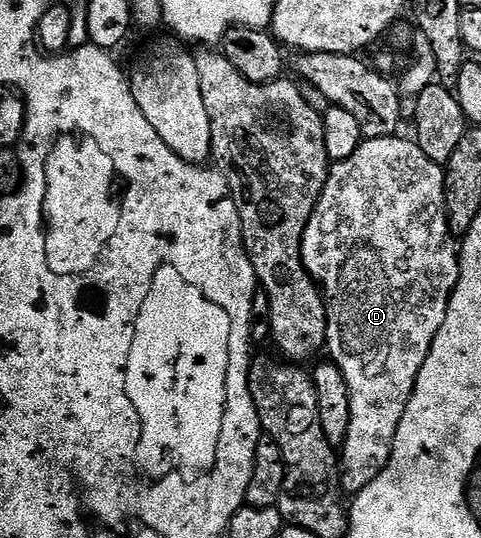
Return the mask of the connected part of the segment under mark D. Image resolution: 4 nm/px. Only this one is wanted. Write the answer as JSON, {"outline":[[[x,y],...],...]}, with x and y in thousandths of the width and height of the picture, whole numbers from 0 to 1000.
{"outline":[[[857,257],[834,258],[759,258],[730,292],[699,297],[684,312],[684,333],[676,340],[672,359],[651,390],[647,411],[638,411],[638,426],[630,433],[626,483],[638,507],[659,524],[676,552],[676,595],[680,597],[680,660],[701,684],[721,701],[721,723],[730,730],[730,790],[721,797],[717,822],[705,831],[705,866],[709,870],[709,909],[717,916],[740,916],[771,901],[780,887],[809,862],[813,835],[821,820],[821,805],[830,797],[830,783],[838,783],[838,768],[846,760],[846,745],[854,745],[854,730],[863,723],[863,708],[879,686],[879,671],[888,671],[888,656],[921,604],[921,589],[929,589],[933,554],[942,548],[946,530],[954,522],[954,459],[944,439],[933,433],[925,401],[925,314],[923,309],[888,292],[879,277]]]}

